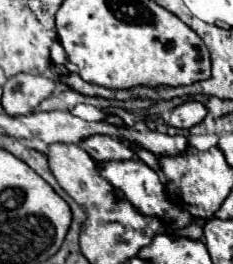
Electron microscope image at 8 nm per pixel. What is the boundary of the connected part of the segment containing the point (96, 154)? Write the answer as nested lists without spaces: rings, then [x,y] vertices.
[[[97,134],[95,138],[85,138],[79,146],[97,162],[123,162],[123,160],[137,158],[127,144],[111,136]]]

